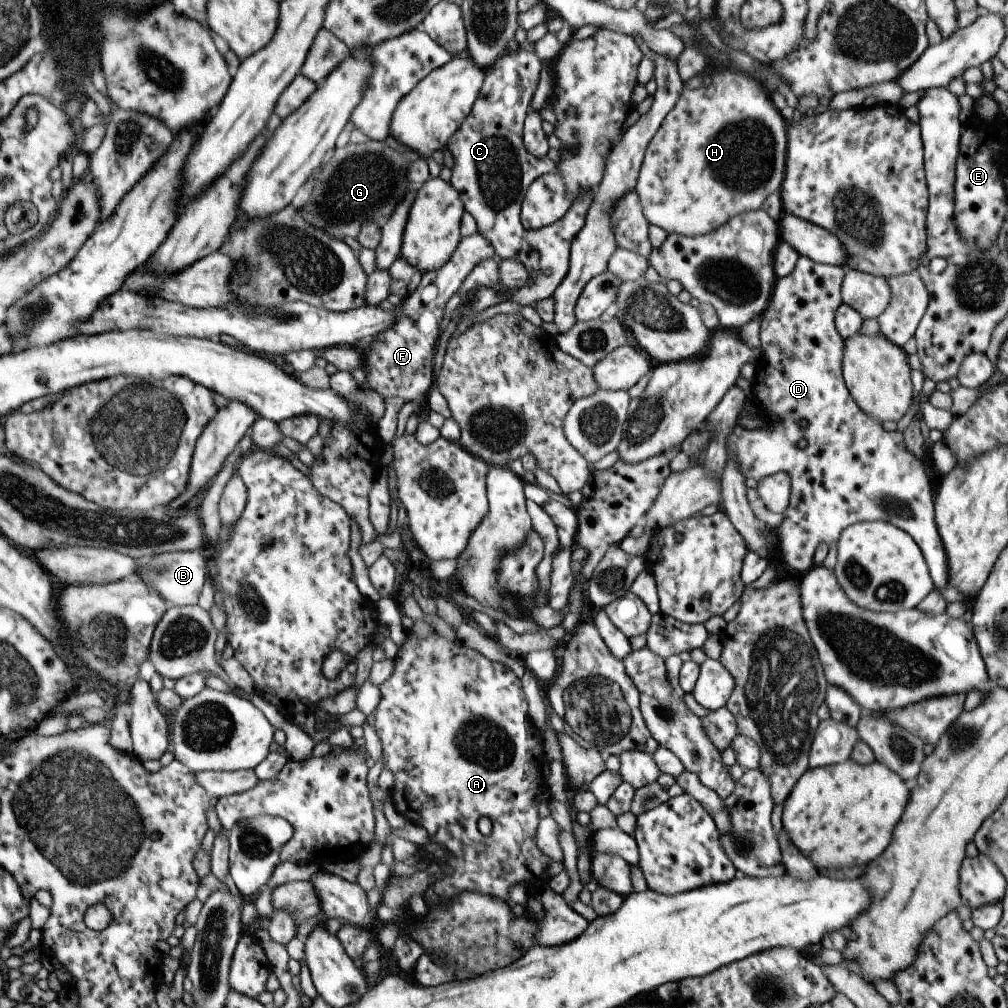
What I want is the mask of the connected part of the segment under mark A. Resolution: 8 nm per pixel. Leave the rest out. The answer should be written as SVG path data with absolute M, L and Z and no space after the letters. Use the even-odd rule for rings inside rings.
M407 631L406 640L398 647L396 656L392 659L391 674L379 684L378 689L380 690L380 699L373 709L373 726L381 743L381 758L383 758L384 769L389 770L393 775L393 786L389 791L389 801L404 819L425 828L430 842L444 846L450 854L446 864L435 860L431 864L431 870L429 871L430 883L422 894L427 911L430 911L431 905L442 905L448 901L448 898L454 897L454 894L463 891L480 892L507 901L508 890L515 883L523 883L530 894L538 893L547 888L550 877L545 869L552 860L545 856L535 844L536 828L540 821L537 815L537 806L535 806L535 792L541 786L541 781L537 781L537 774L539 774L541 767L550 760L545 758L539 732L528 717L528 704L517 676L509 667L500 662L488 660L475 649L465 647L456 639L447 640L435 631L426 638L420 638ZM479 818L487 818L491 823L489 836L479 833L477 829Z

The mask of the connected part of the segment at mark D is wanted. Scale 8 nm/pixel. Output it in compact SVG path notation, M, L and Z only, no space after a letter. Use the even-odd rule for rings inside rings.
M801 257L796 260L796 263L794 264L794 269L791 270L791 272L784 277L779 277L774 282L774 285L772 286L772 291L769 296L769 300L767 301L767 306L765 307L765 310L760 314L760 327L758 332L759 342L760 342L760 353L758 354L758 357L756 358L756 361L753 362L754 365L754 375L752 376L752 380L750 381L751 385L751 394L746 397L748 404L754 409L754 412L749 412L749 410L745 410L748 413L750 413L752 416L756 416L759 418L762 422L761 427L758 428L745 428L741 427L741 425L735 423L731 430L729 431L729 434L725 437L724 443L726 446L726 456L727 458L732 457L734 461L737 463L738 469L740 470L740 473L744 476L744 478L753 478L753 480L759 480L760 477L766 476L766 475L772 475L773 473L783 471L788 474L788 477L790 478L790 497L788 500L787 508L782 512L783 519L781 520L781 523L775 527L771 532L774 536L774 546L776 547L776 554L778 557L782 559L785 564L787 564L787 568L791 568L791 574L795 575L797 577L801 576L807 570L813 566L812 564L812 556L814 555L814 550L817 548L817 545L819 543L825 543L827 546L831 546L831 544L836 544L837 539L839 538L840 532L849 525L865 522L865 521L885 521L888 523L891 523L893 526L896 526L898 529L901 529L903 532L906 532L912 539L913 542L917 543L917 546L919 547L919 550L921 551L923 560L925 561L926 567L928 568L928 573L930 576L930 579L932 580L932 583L934 584L935 588L945 588L948 584L948 578L947 578L947 563L946 563L946 554L943 548L943 543L941 542L941 539L939 538L936 524L934 523L934 510L933 510L933 498L935 493L935 485L934 483L931 483L929 481L929 478L927 478L927 474L925 474L925 468L923 468L922 464L918 461L917 457L914 457L905 446L903 435L899 432L886 432L881 427L881 423L874 418L868 417L865 413L862 412L862 410L857 406L857 403L853 400L853 397L848 393L847 388L845 388L844 382L842 381L842 374L841 374L841 361L842 361L842 338L837 334L837 331L834 327L834 312L837 306L839 306L839 303L842 302L840 297L840 286L842 278L845 276L846 270L843 266L831 266L831 265L824 265L821 263L814 263L812 260L809 260L808 258ZM799 438L805 438L807 444L805 448L799 449L796 445L797 440Z

